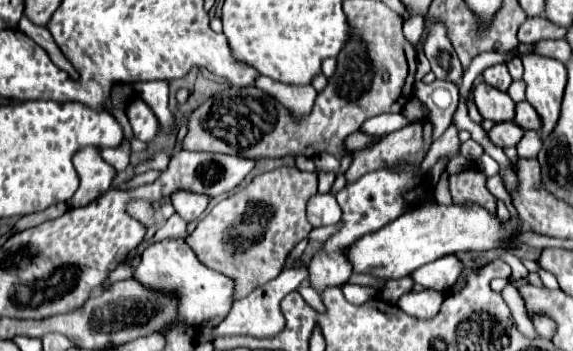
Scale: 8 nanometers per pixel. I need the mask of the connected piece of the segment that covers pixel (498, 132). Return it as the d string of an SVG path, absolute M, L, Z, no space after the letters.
M503 121L489 131L489 139L499 147L517 145L521 141L521 137L523 137L523 129L515 127L515 123L511 123L511 121Z

